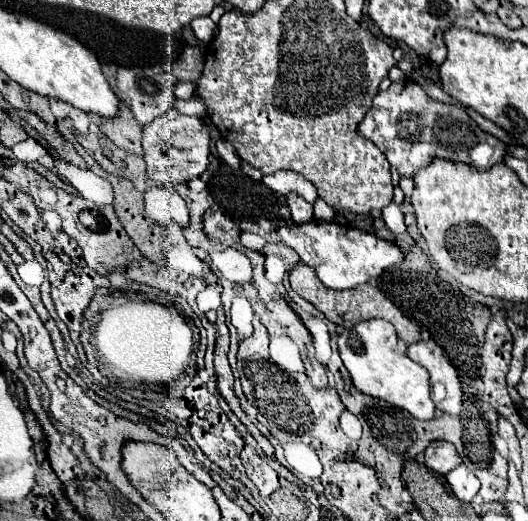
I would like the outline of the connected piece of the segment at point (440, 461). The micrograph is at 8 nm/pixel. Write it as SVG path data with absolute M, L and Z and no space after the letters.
M434 441L424 451L424 465L438 475L448 475L460 463L462 463L462 459L458 457L456 447L448 441Z

